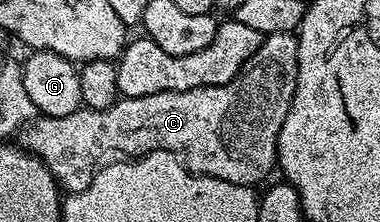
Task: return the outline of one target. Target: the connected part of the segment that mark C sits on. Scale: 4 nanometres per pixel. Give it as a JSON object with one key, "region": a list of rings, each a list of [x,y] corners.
{"region":[[[292,32],[273,33],[264,38],[263,44],[257,49],[257,53],[253,53],[253,57],[249,57],[249,61],[245,61],[243,68],[237,73],[237,77],[233,81],[229,81],[225,85],[217,85],[216,87],[198,87],[197,89],[189,89],[188,91],[166,91],[165,93],[153,93],[145,97],[133,97],[132,99],[118,98],[115,104],[104,111],[94,111],[88,107],[80,106],[78,111],[69,113],[65,117],[49,117],[48,115],[36,117],[22,128],[17,135],[18,146],[24,151],[38,157],[42,163],[47,166],[49,173],[56,181],[56,184],[64,192],[74,193],[84,191],[90,183],[95,179],[95,173],[100,166],[101,161],[126,161],[129,159],[137,159],[140,155],[148,155],[154,151],[174,151],[176,155],[182,157],[186,164],[187,170],[193,175],[208,175],[214,179],[221,181],[229,181],[233,185],[241,185],[242,187],[254,188],[255,183],[259,183],[272,170],[277,167],[277,152],[279,149],[279,130],[285,121],[285,117],[289,113],[289,107],[293,101],[293,93],[297,85],[297,73],[299,72],[299,62],[297,61],[297,49],[299,48],[298,38]]]}

